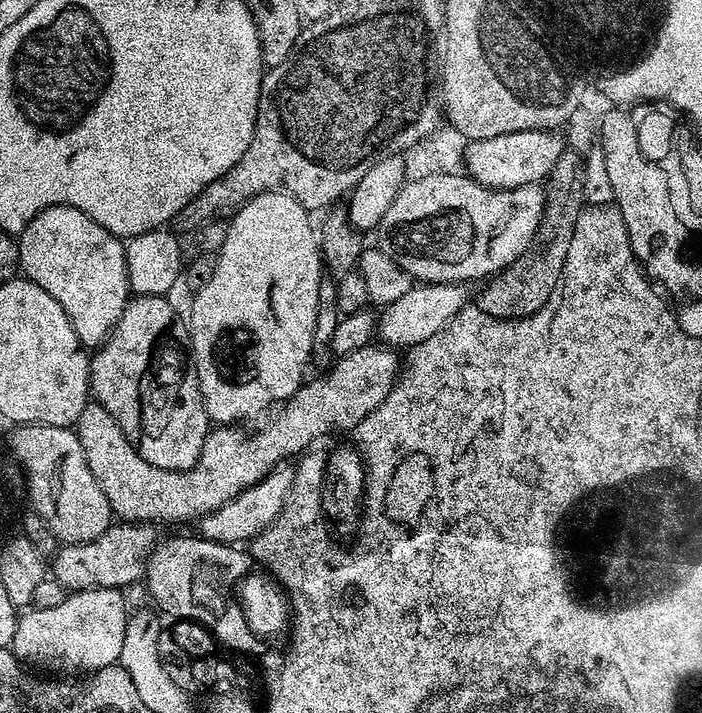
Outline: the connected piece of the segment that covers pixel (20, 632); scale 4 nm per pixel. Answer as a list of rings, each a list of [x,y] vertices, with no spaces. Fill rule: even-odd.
[[[81,588],[65,595],[64,601],[50,610],[25,611],[16,621],[10,650],[17,660],[45,664],[56,674],[91,674],[117,663],[130,615],[129,609],[124,609],[124,595],[114,588]]]

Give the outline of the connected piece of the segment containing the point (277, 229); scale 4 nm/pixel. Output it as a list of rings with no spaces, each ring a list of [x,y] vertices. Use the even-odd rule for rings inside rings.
[[[277,190],[275,192],[267,192],[265,191],[261,196],[256,196],[250,202],[246,202],[237,212],[233,212],[230,219],[227,221],[228,233],[226,234],[226,240],[222,242],[222,246],[220,247],[220,251],[216,256],[216,265],[214,266],[214,278],[210,278],[210,282],[206,282],[206,286],[202,286],[201,288],[195,289],[194,295],[196,296],[192,300],[192,317],[187,317],[186,327],[188,329],[188,334],[190,337],[190,351],[192,354],[192,362],[196,366],[196,373],[198,374],[198,382],[200,383],[200,389],[202,390],[202,394],[204,395],[204,405],[208,407],[208,415],[211,417],[213,421],[217,425],[220,426],[232,426],[237,422],[236,420],[248,420],[251,416],[256,416],[259,412],[264,412],[267,410],[271,404],[279,405],[281,402],[287,402],[291,400],[292,395],[294,395],[297,390],[300,389],[300,385],[305,383],[306,375],[304,376],[304,371],[308,368],[308,359],[312,356],[312,343],[318,339],[318,333],[316,330],[316,316],[320,313],[320,305],[322,303],[322,297],[320,297],[320,272],[322,276],[322,261],[320,259],[320,250],[318,247],[318,236],[314,231],[314,224],[312,228],[312,220],[310,217],[309,209],[304,208],[301,204],[296,201],[296,199],[290,194],[286,194],[281,190]]]

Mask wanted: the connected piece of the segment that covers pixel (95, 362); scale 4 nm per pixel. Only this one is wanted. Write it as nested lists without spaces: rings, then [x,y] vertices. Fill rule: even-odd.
[[[163,296],[133,297],[109,333],[106,345],[103,345],[89,361],[89,389],[93,399],[118,422],[118,426],[122,427],[127,441],[131,444],[137,441],[139,431],[136,381],[145,369],[152,337],[156,336],[156,332],[164,327],[165,321],[174,313],[174,308],[169,302],[170,300]]]

